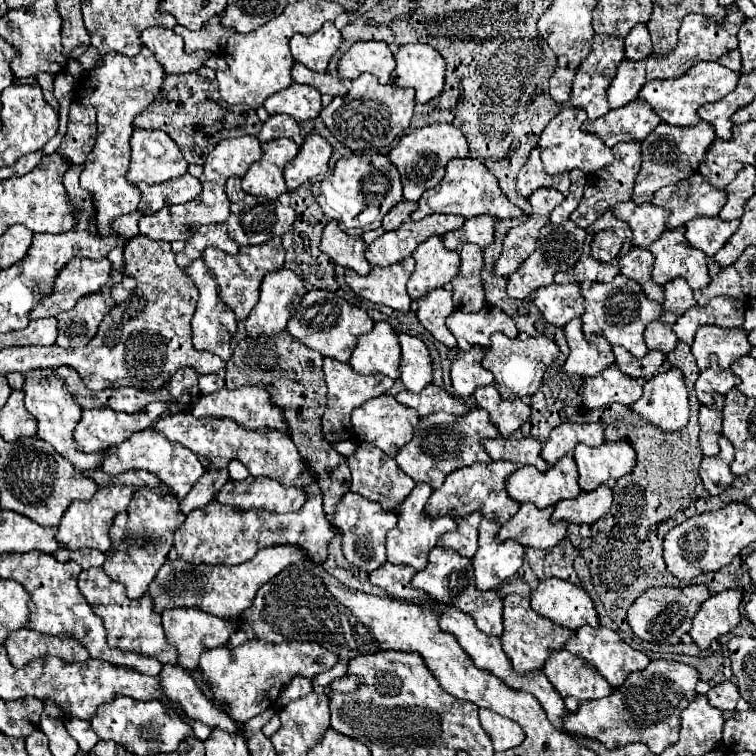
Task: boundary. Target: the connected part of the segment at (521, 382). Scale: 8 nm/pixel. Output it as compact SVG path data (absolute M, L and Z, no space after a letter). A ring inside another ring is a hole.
M498 332L492 336L492 344L482 360L482 366L494 374L496 388L500 390L500 394L504 398L526 400L538 392L538 388L542 384L544 370L558 358L558 354L560 354L558 344L548 336L536 336L536 338L518 336L512 340L512 338Z

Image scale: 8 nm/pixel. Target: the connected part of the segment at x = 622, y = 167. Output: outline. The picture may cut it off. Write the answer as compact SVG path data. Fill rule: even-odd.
M630 140L630 142L620 142L612 148L612 154L614 154L614 162L612 164L606 164L604 168L600 168L596 174L590 174L588 176L588 184L586 184L586 190L584 190L584 196L578 204L578 208L572 212L570 220L576 224L576 226L582 226L582 228L588 228L594 224L594 220L598 216L602 216L606 210L612 210L614 204L618 202L624 202L624 200L630 200L632 196L632 186L634 186L634 178L640 170L640 142L638 140Z

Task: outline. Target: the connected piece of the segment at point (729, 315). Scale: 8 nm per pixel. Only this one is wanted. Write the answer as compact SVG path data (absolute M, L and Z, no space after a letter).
M716 296L706 306L694 306L690 310L686 310L682 314L682 318L676 320L674 332L682 342L692 344L694 334L696 334L698 326L702 326L702 324L716 324L722 328L742 326L744 310L746 310L744 304L738 302L736 298Z

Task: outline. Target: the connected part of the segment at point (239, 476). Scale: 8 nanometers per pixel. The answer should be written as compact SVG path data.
M232 460L232 462L228 464L228 472L230 472L230 478L232 478L232 480L246 480L246 478L250 476L248 468L246 468L242 462L238 462L238 460Z

